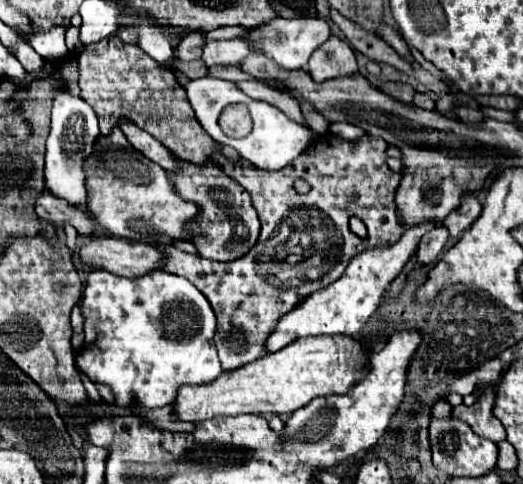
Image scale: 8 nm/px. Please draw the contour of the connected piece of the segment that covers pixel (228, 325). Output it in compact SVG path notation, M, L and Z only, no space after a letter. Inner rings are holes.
M325 133L325 135L321 135L321 155L317 157L317 165L285 167L275 173L255 169L245 159L231 161L219 149L215 149L209 155L209 161L213 161L215 165L221 165L225 175L235 179L251 195L253 205L261 219L259 241L245 257L241 257L239 261L229 261L229 263L207 261L203 257L183 253L173 245L161 247L161 251L171 255L165 261L165 271L189 279L195 287L203 289L203 295L211 301L211 307L215 309L215 315L217 315L215 345L219 351L223 371L235 371L251 361L265 357L269 353L265 349L265 341L275 331L277 321L283 315L287 315L297 305L301 305L303 299L307 299L311 293L337 281L343 275L349 259L355 257L359 251L365 251L367 247L389 245L403 235L403 223L399 221L399 213L397 213L397 205L395 205L395 191L399 187L401 175L393 173L387 167L385 151L387 151L387 143L379 137L363 135L357 141L345 141L341 137ZM297 177L301 177L309 183L311 191L307 195L299 195L295 191L293 181ZM353 215L363 219L363 223L367 225L367 231L369 231L367 239L359 239L357 235L353 235L349 231L349 217L353 217Z

